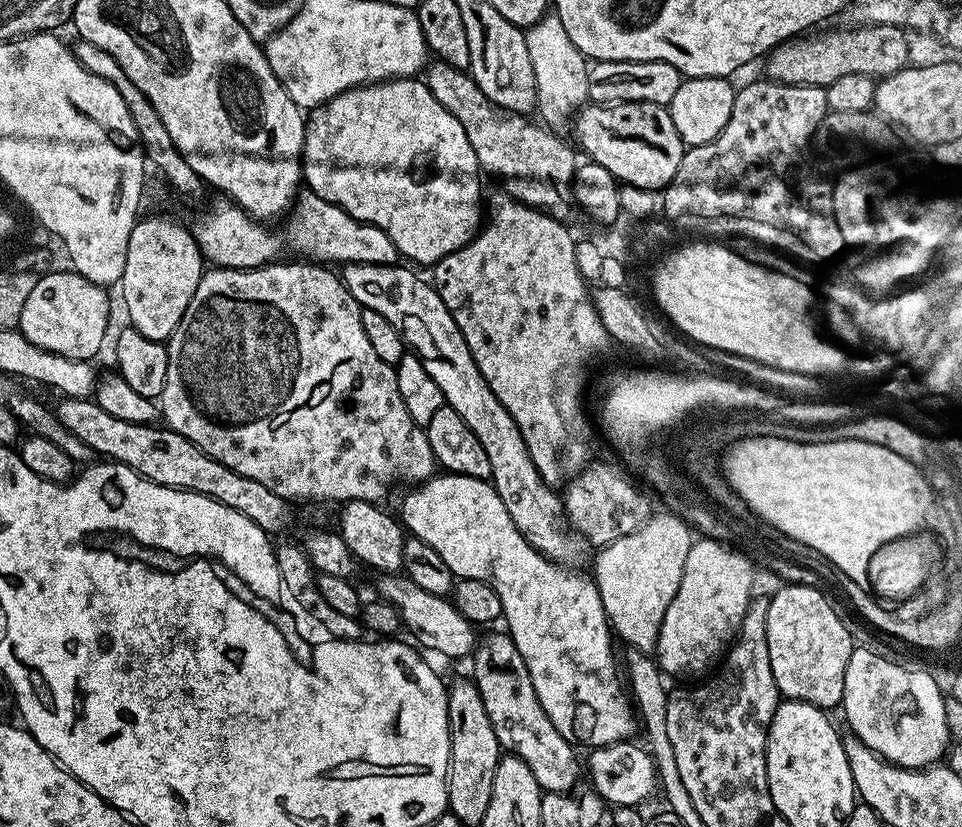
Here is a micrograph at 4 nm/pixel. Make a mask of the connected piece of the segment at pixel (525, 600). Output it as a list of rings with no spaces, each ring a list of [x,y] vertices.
[[[437,474],[408,490],[400,504],[398,516],[411,535],[438,550],[438,558],[450,566],[453,577],[481,580],[498,590],[504,611],[502,620],[508,623],[506,631],[514,646],[518,646],[518,654],[522,654],[526,670],[530,670],[530,682],[534,682],[534,694],[538,694],[538,702],[542,710],[546,710],[546,718],[554,722],[562,738],[574,746],[585,744],[585,749],[591,750],[631,737],[631,732],[638,728],[638,716],[626,691],[617,657],[616,660],[612,657],[614,633],[602,606],[598,586],[591,575],[583,576],[580,573],[583,571],[548,560],[534,546],[530,546],[518,526],[514,526],[510,514],[506,514],[502,498],[498,498],[496,489],[488,480]]]

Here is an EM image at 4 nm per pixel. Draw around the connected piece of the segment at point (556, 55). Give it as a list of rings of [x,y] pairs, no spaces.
[[[554,14],[545,15],[538,24],[531,24],[524,33],[526,50],[534,62],[534,79],[537,82],[536,108],[545,125],[557,126],[573,119],[576,113],[589,103],[588,69],[589,61],[580,53],[578,46],[570,42],[566,26]]]

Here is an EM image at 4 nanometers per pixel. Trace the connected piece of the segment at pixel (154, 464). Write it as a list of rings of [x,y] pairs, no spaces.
[[[60,398],[57,401],[54,411],[62,426],[66,426],[66,430],[70,430],[74,438],[82,438],[82,442],[86,442],[86,446],[90,446],[97,457],[130,466],[139,476],[144,476],[155,484],[214,498],[222,502],[222,506],[230,506],[230,510],[246,514],[246,518],[250,518],[254,526],[266,533],[284,532],[291,526],[289,501],[274,494],[274,490],[266,490],[262,482],[254,482],[254,478],[246,478],[246,474],[238,474],[238,470],[222,466],[222,462],[210,458],[210,454],[194,446],[194,442],[182,438],[182,434],[172,428],[156,428],[155,423],[135,424],[122,418],[114,418],[106,414],[106,410],[102,410],[102,406],[98,406],[92,398]]]

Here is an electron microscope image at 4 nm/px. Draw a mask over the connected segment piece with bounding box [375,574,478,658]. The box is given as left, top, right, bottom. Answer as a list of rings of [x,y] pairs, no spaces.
[[[384,574],[379,577],[375,595],[381,600],[389,600],[398,610],[400,623],[413,636],[421,649],[429,648],[432,652],[441,652],[444,656],[471,657],[478,643],[477,629],[457,610],[451,599],[430,594],[430,590],[422,590],[418,582],[403,574]]]

